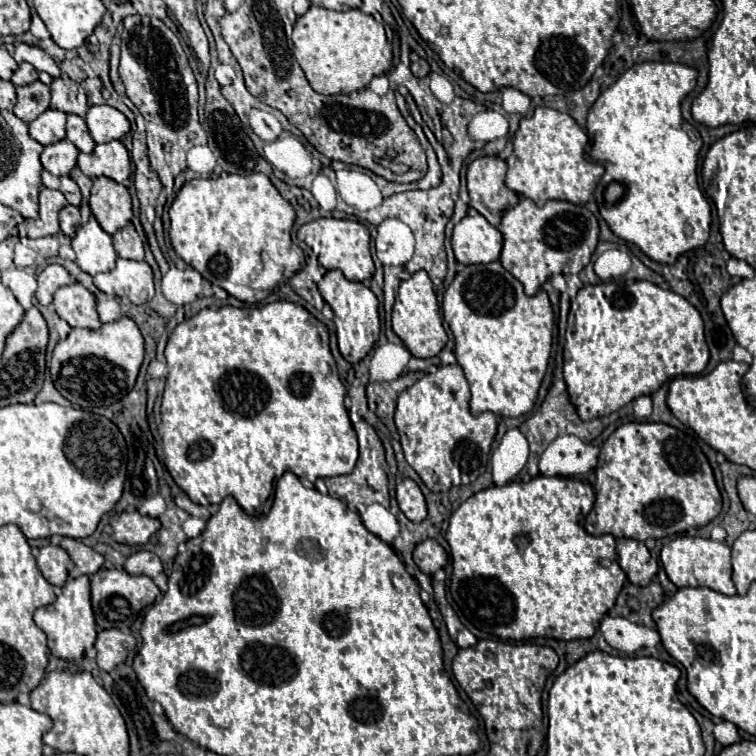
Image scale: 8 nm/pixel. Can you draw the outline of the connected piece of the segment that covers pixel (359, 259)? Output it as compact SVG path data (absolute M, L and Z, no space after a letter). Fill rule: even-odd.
M316 219L298 229L298 239L304 241L326 269L340 269L350 281L364 281L374 275L374 261L370 255L370 231L366 225L350 219Z

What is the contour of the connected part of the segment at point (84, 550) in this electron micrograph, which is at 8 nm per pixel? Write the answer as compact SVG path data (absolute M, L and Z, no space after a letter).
M62 537L60 547L64 551L68 551L68 555L70 555L70 559L74 563L74 567L69 574L71 578L76 578L80 575L92 575L104 565L104 557L100 553L96 553L94 549L86 547L82 541Z

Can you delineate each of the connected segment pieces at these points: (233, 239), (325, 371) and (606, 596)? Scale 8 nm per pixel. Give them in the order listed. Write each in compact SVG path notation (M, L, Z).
M222 172L217 177L200 177L184 183L170 207L170 241L176 255L182 257L198 273L202 273L206 281L226 289L232 297L244 303L254 303L256 293L250 283L262 271L262 251L266 251L274 261L284 267L286 279L290 279L290 275L294 275L304 265L304 253L298 245L292 243L290 237L294 217L294 207L276 191L272 181L264 173L238 175Z
M274 301L262 307L220 307L220 309L202 309L194 317L182 321L170 335L166 345L166 361L168 361L168 377L162 395L161 415L162 421L158 425L158 433L162 438L164 447L164 465L168 467L176 485L194 501L205 507L210 504L220 504L224 497L234 497L240 507L254 517L266 515L272 507L272 491L276 479L276 467L282 467L282 473L290 471L298 475L306 483L314 483L318 477L334 477L352 473L356 459L358 459L358 437L350 423L344 399L346 387L342 385L336 369L336 361L328 347L328 329L306 311L302 305L290 301Z
M538 475L530 481L512 481L504 487L488 487L466 499L450 517L446 541L452 553L452 599L464 617L480 631L498 639L588 639L596 633L600 619L614 607L626 581L618 565L616 539L612 535L588 535L582 519L594 505L590 483L570 477Z

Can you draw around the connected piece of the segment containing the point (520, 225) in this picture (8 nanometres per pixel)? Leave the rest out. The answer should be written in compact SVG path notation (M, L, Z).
M520 199L518 205L514 205L504 213L498 229L504 235L500 261L506 271L510 271L516 279L520 279L526 295L536 295L538 289L556 273L562 273L562 275L580 273L590 263L590 257L596 249L598 235L600 235L598 219L584 205L574 205L570 201L548 201L544 207L538 207L532 199Z

